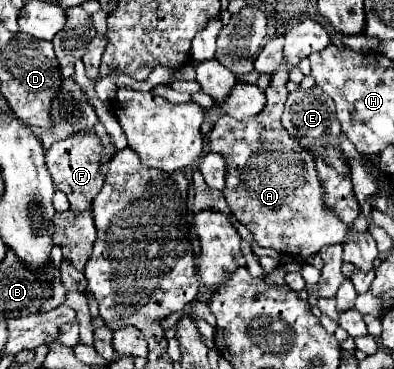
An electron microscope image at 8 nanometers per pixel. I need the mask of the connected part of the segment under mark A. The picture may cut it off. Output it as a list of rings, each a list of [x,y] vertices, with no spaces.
[[[305,19],[299,25],[293,25],[285,35],[285,61],[277,71],[273,71],[271,83],[263,91],[267,95],[267,105],[261,115],[241,121],[221,115],[209,133],[211,151],[221,153],[229,165],[223,195],[231,213],[253,233],[259,247],[271,247],[295,259],[305,259],[327,245],[343,243],[349,229],[323,205],[323,189],[317,181],[313,155],[301,149],[281,125],[289,71],[297,67],[303,57],[325,49],[329,43],[329,33],[317,21]]]

